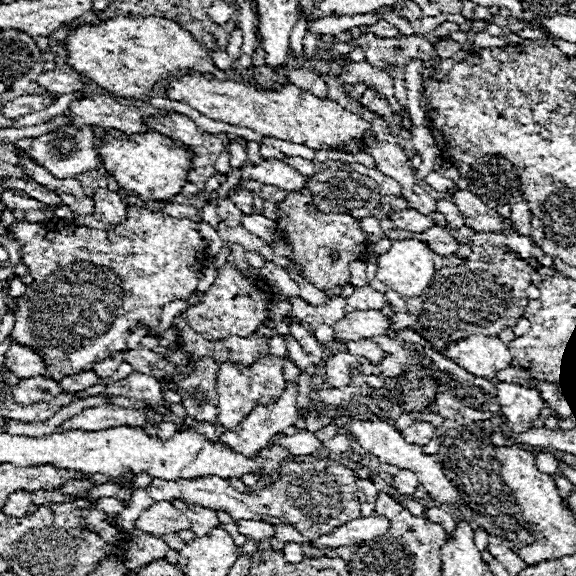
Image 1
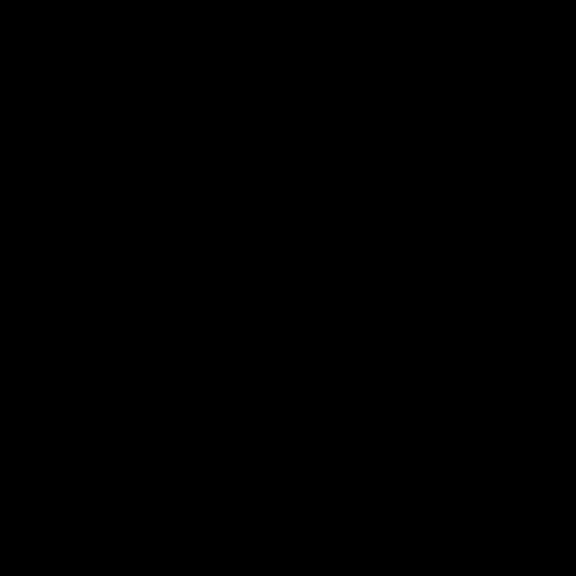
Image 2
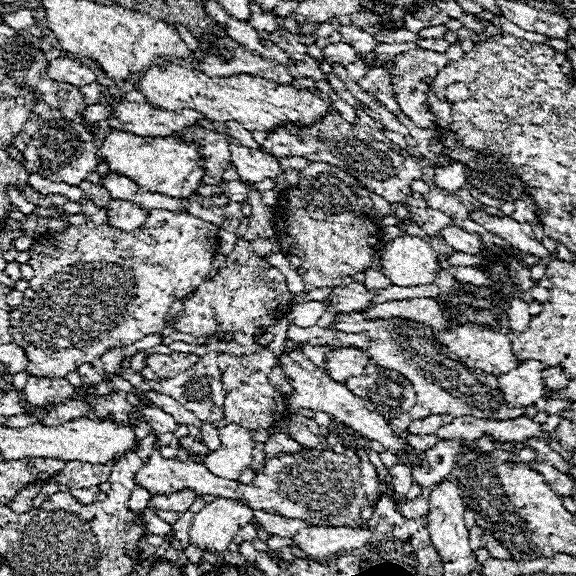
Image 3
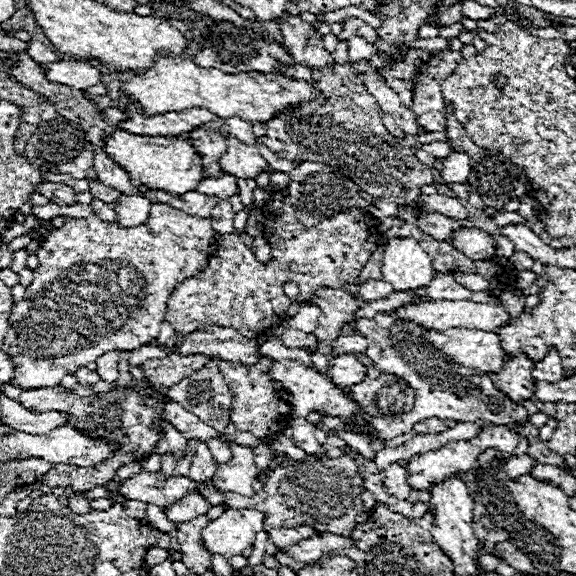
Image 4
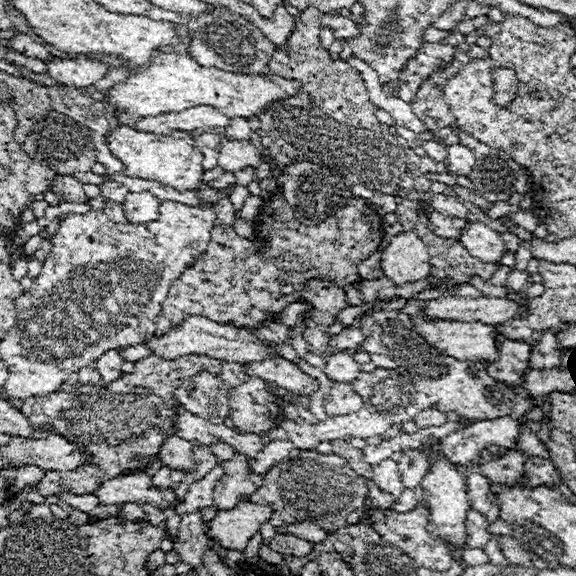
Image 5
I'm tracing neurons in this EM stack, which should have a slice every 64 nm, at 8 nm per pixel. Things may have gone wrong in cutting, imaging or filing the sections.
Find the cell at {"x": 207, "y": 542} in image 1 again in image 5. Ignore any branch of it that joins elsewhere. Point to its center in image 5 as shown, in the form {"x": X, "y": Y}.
{"x": 232, "y": 530}

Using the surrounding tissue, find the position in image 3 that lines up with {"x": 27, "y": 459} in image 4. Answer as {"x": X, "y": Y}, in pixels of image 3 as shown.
{"x": 37, "y": 454}

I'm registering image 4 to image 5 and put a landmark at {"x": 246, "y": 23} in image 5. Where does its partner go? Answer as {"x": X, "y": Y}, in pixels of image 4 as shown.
{"x": 245, "y": 21}

